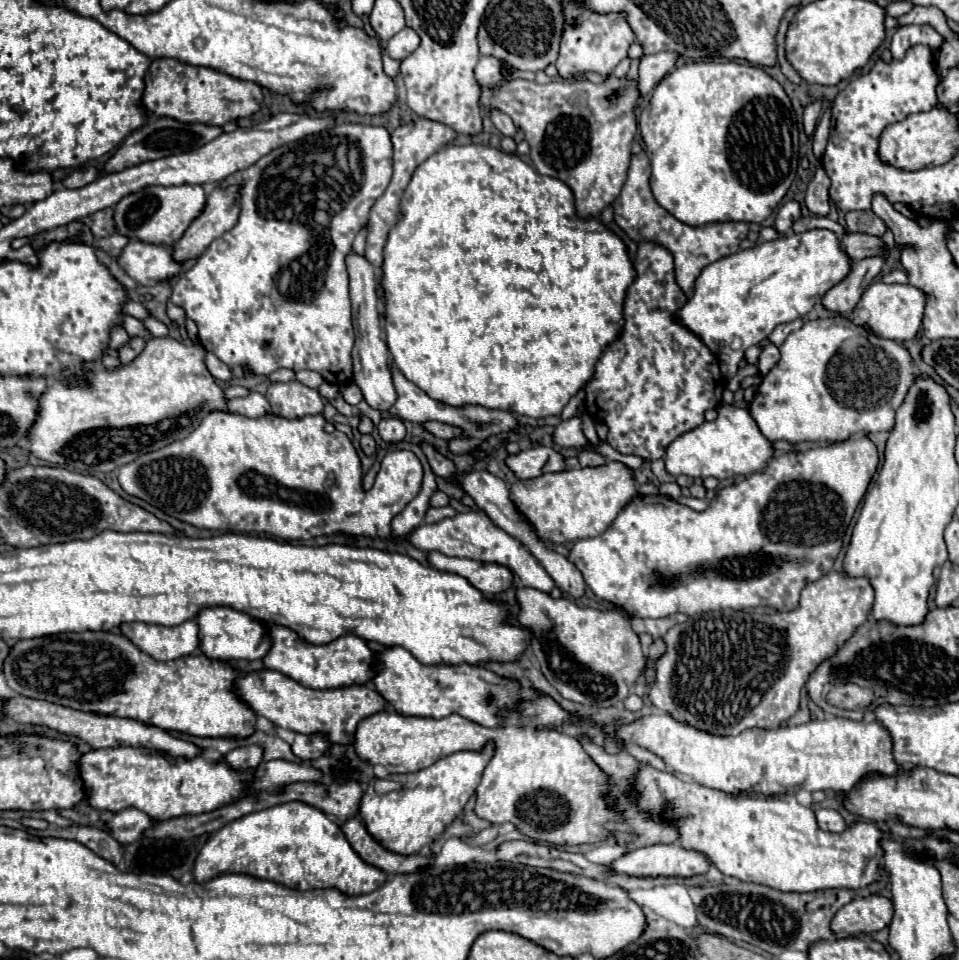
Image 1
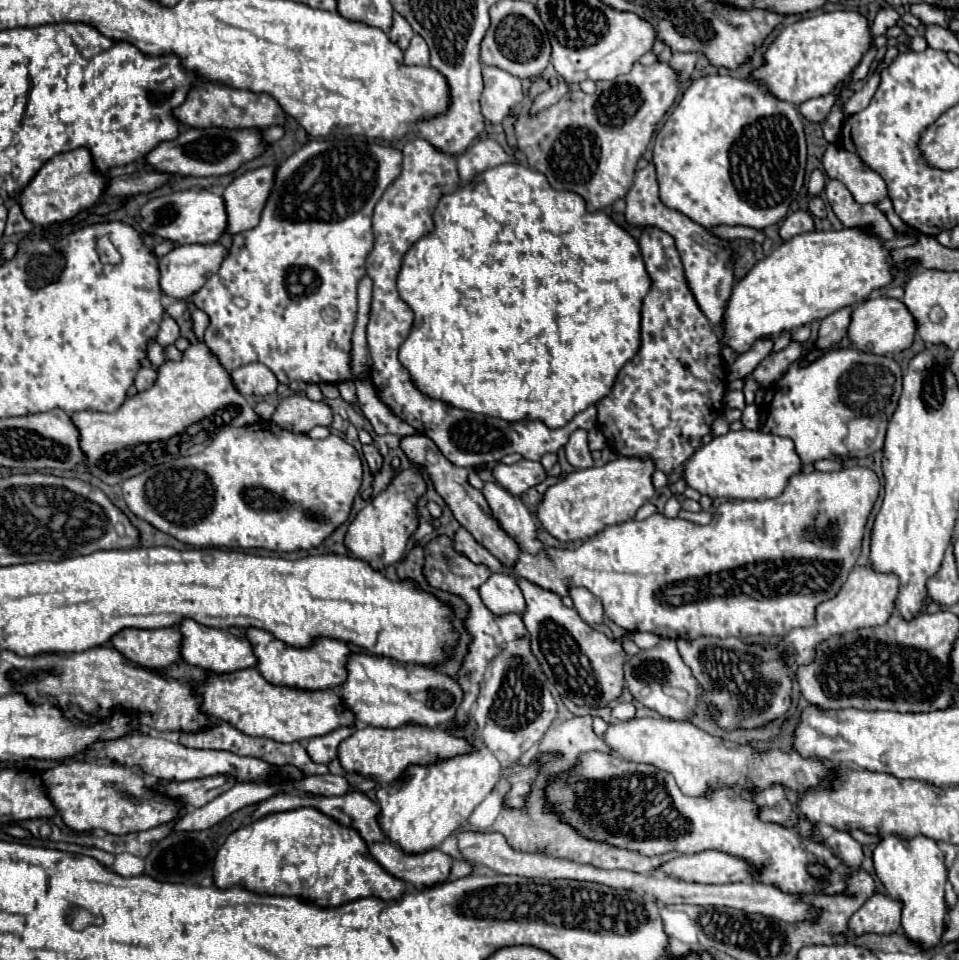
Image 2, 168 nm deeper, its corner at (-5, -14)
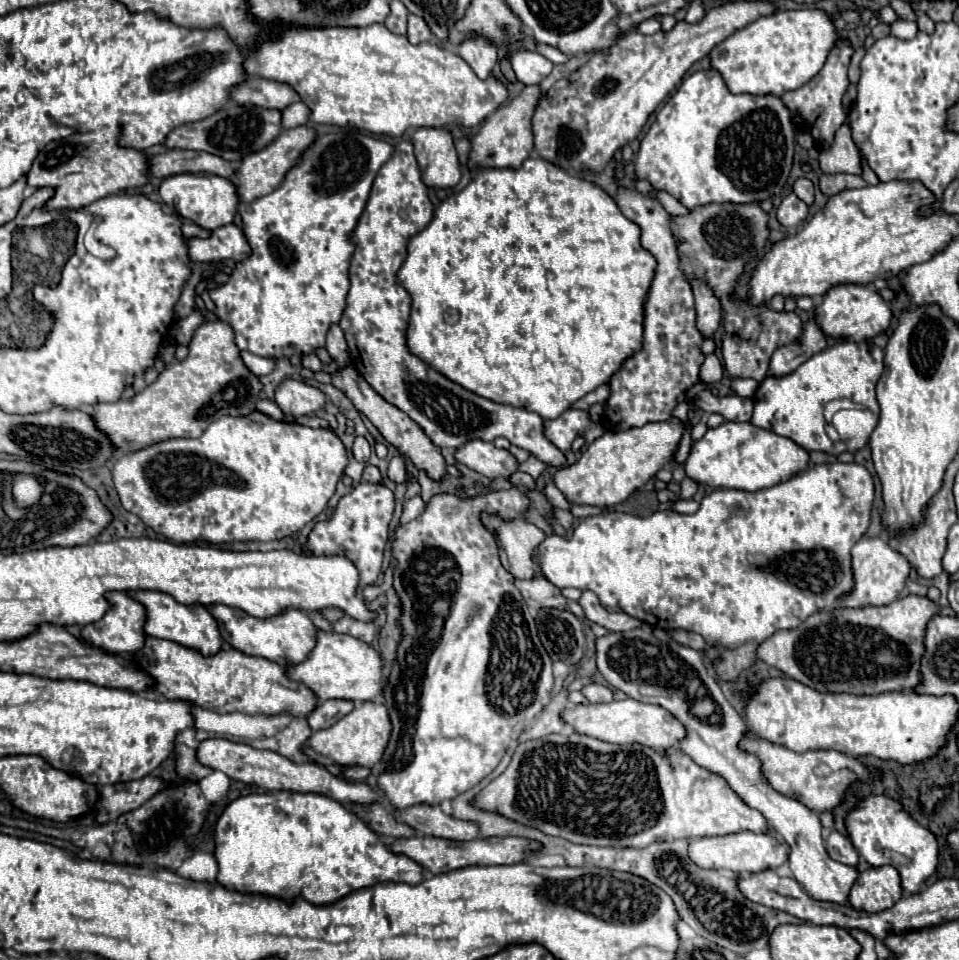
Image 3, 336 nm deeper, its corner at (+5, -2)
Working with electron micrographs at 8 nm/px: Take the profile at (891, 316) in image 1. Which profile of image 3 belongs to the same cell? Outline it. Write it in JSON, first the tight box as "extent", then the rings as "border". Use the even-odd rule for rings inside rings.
{"extent":[813,284,891,342],"border":[[[851,284],[833,286],[823,296],[823,302],[815,308],[813,316],[823,334],[835,340],[853,340],[853,342],[875,338],[891,324],[891,308],[879,296],[879,292],[867,286],[851,286]]]}

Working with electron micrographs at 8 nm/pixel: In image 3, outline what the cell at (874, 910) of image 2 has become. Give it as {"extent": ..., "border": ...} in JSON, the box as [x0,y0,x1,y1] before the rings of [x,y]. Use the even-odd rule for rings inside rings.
{"extent":[849,866,903,912],"border":[[[893,866],[867,868],[851,888],[849,904],[865,912],[883,912],[903,896],[901,876]]]}

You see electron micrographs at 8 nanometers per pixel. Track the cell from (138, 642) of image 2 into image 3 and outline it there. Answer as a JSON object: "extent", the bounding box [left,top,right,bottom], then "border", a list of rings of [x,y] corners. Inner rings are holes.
{"extent":[81,592,145,654],"border":[[[111,592],[107,594],[107,602],[111,602],[107,614],[93,624],[87,624],[81,628],[81,636],[87,644],[93,644],[97,648],[103,648],[107,652],[117,652],[117,654],[133,654],[143,648],[145,632],[143,632],[143,622],[145,622],[145,608],[125,596],[123,592]]]}

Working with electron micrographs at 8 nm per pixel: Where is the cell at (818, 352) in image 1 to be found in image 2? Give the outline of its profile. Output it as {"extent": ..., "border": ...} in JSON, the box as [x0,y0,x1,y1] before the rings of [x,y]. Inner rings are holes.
{"extent":[759,342,901,464],"border":[[[813,342],[805,344],[801,358],[795,360],[789,370],[765,390],[763,404],[759,406],[759,430],[791,438],[801,462],[809,464],[821,458],[857,456],[857,452],[845,446],[847,422],[859,416],[875,416],[875,420],[879,420],[881,434],[869,450],[879,450],[883,432],[893,416],[893,410],[897,410],[901,396],[901,366],[889,356],[875,354],[873,358],[857,348],[839,346],[821,352],[819,358],[801,366],[799,362],[813,350],[817,350]]]}

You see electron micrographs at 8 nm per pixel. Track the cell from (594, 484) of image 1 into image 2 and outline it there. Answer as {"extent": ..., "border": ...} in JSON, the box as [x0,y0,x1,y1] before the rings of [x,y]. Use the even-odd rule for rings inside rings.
{"extent":[535,458,655,542],"border":[[[617,458],[605,466],[575,470],[563,482],[545,490],[535,508],[535,516],[543,530],[561,542],[589,540],[607,526],[617,526],[635,518],[635,512],[655,494],[651,484],[653,470],[655,466],[647,458]]]}

